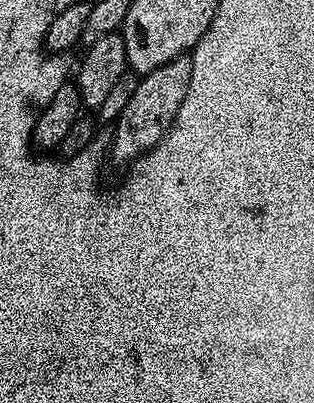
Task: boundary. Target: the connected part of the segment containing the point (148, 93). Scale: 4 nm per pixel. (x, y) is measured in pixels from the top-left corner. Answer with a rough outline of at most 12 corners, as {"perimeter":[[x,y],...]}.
{"perimeter":[[182,53],[136,81],[113,131],[132,164],[162,139],[191,85]]}

